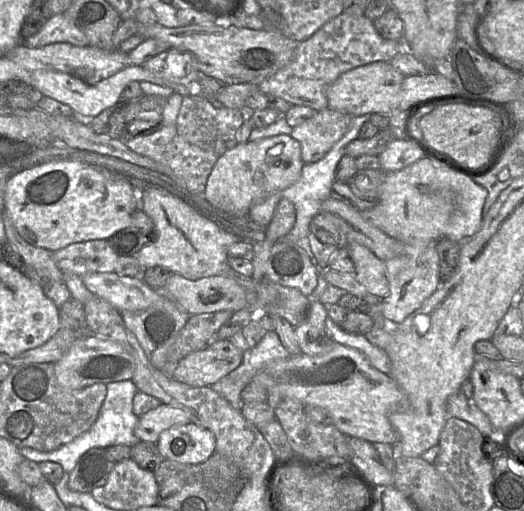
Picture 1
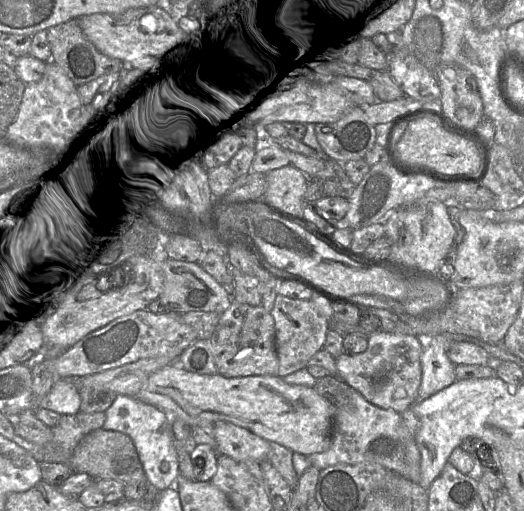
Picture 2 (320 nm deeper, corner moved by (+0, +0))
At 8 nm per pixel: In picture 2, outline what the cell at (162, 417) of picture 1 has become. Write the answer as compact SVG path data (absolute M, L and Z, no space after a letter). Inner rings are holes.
M224 421L215 423L213 430L219 455L227 455L236 461L261 463L268 460L270 442L250 430Z

